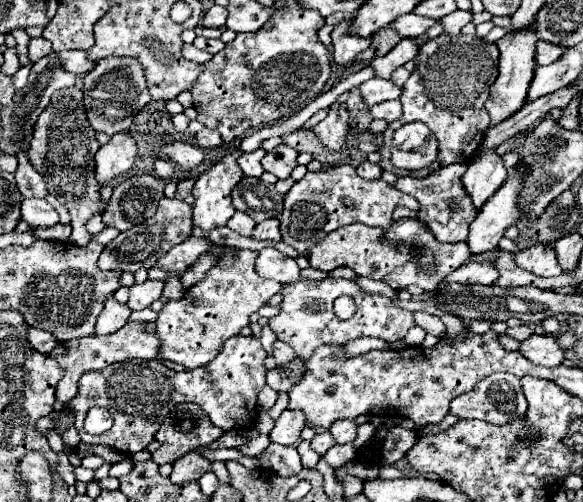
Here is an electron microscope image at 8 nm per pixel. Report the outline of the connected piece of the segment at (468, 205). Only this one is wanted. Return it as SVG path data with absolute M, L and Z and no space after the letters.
M450 164L446 168L440 168L438 172L432 172L422 180L406 176L406 178L398 178L398 182L394 184L400 192L406 192L420 202L418 220L424 222L440 242L466 242L468 228L476 218L478 208L472 204L468 192L464 192L464 184L460 184L460 176L464 172L466 172L466 164Z

